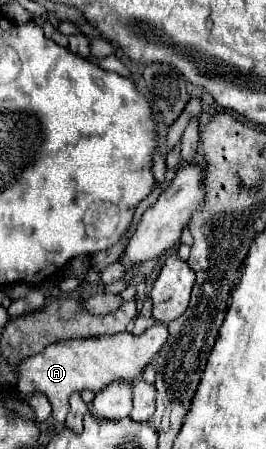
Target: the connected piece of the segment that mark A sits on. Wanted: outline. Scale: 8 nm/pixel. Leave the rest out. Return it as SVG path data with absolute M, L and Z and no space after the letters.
M154 324L140 336L130 332L100 336L100 338L72 338L48 346L44 352L26 358L20 364L18 380L18 400L26 402L32 394L44 394L52 404L52 416L64 422L68 414L68 400L74 392L90 390L100 392L112 382L134 382L142 376L144 368L154 360L168 338L168 328L164 324Z

